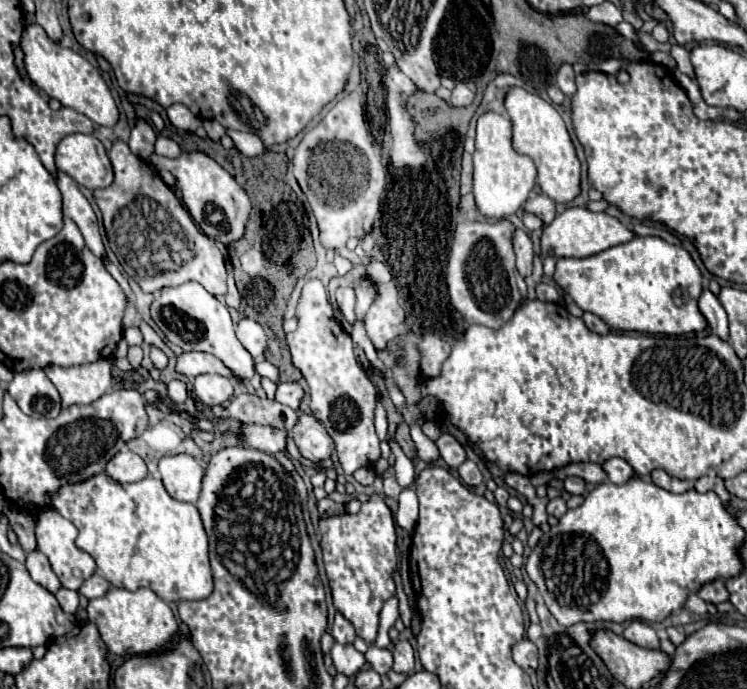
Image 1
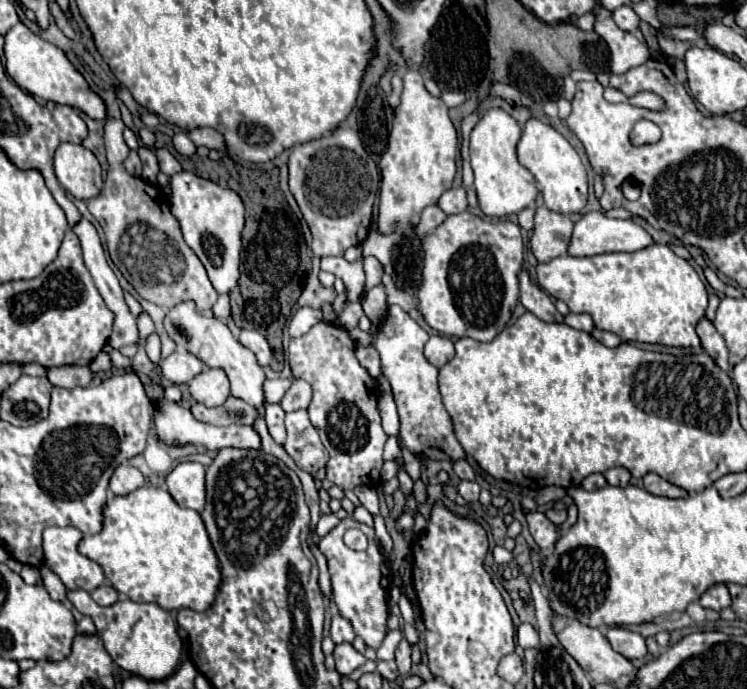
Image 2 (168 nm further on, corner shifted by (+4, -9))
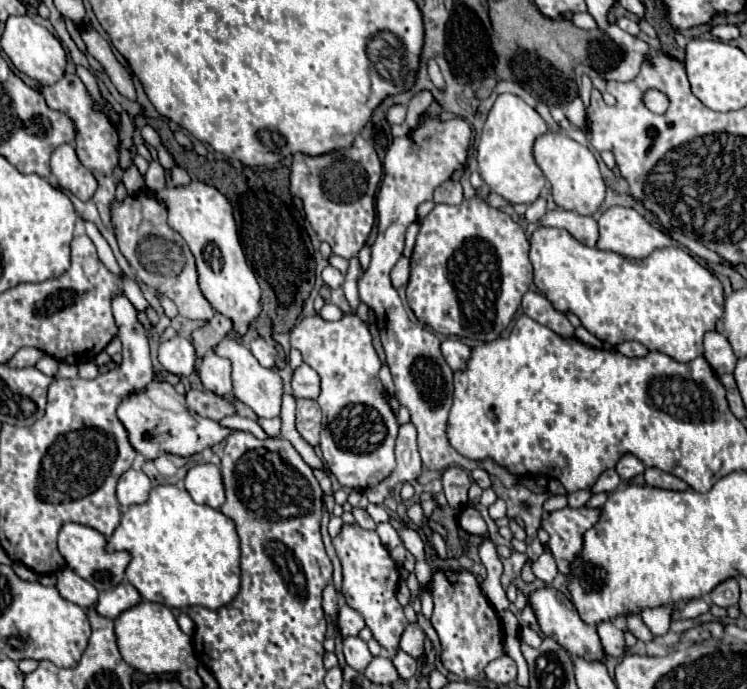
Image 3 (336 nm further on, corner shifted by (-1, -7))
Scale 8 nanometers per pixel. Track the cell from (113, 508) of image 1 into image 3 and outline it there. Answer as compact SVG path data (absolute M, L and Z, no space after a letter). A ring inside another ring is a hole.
M154 486L150 498L144 504L130 506L106 542L106 552L126 550L132 560L126 566L126 580L140 592L148 602L158 602L168 608L186 610L188 606L204 606L210 610L226 606L240 588L240 544L230 518L220 510L206 504L196 504L182 486Z

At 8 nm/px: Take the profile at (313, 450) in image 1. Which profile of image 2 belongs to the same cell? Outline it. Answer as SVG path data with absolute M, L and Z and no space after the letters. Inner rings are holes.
M293 410L285 416L287 440L285 450L295 460L299 468L309 474L315 474L319 468L325 466L325 448L319 440L317 430L309 422L307 410Z

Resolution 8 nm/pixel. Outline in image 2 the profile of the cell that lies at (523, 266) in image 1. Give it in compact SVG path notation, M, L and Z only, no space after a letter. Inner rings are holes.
M521 270L519 282L521 282L519 300L531 314L535 314L543 322L563 322L563 316L557 312L551 296L545 290L541 290L537 284L531 284L527 270Z

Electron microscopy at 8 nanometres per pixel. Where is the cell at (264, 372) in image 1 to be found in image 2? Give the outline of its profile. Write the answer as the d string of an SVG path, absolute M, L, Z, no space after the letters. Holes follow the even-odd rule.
M289 376L289 382L283 380L283 378L267 380L267 382L265 382L265 400L267 400L267 402L273 402L273 404L275 404L275 402L281 402L283 394L287 392L287 388L291 386L293 380L295 380L293 376Z

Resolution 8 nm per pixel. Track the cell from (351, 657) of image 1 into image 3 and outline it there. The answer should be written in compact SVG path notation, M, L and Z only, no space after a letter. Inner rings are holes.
M360 636L344 638L344 656L346 656L346 664L358 672L364 672L372 660L370 650Z

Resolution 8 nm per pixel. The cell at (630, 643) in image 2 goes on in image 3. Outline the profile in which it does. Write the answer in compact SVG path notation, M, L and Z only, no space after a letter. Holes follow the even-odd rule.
M612 622L598 624L598 636L602 640L602 646L604 646L606 654L610 654L614 658L622 658L626 654L624 632L620 628L616 628Z

